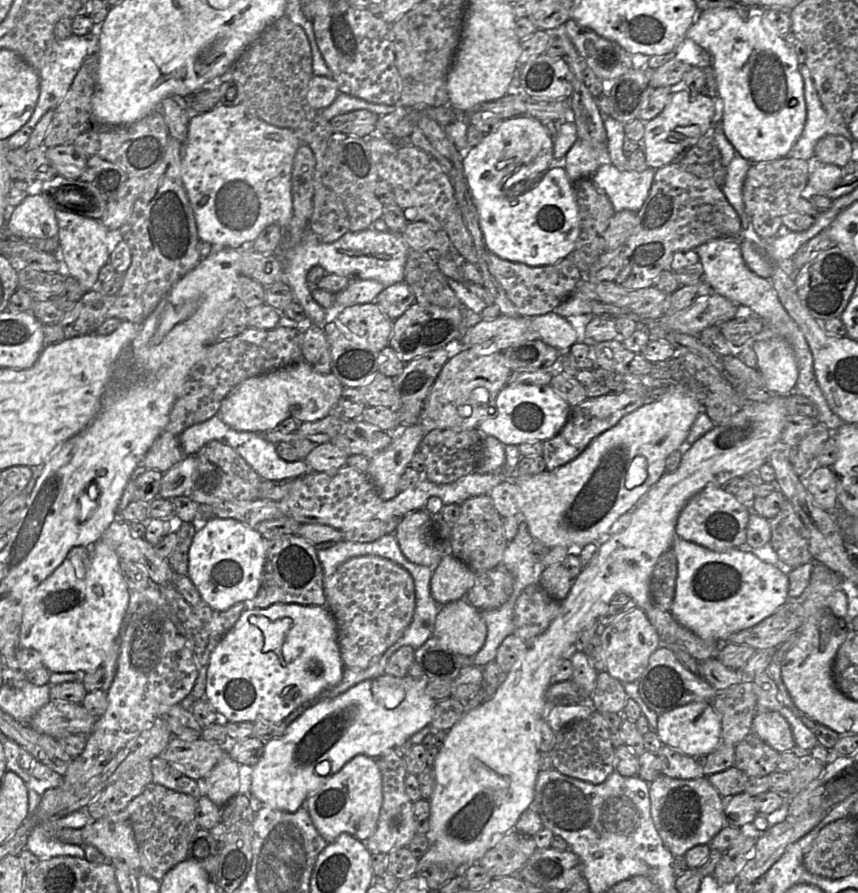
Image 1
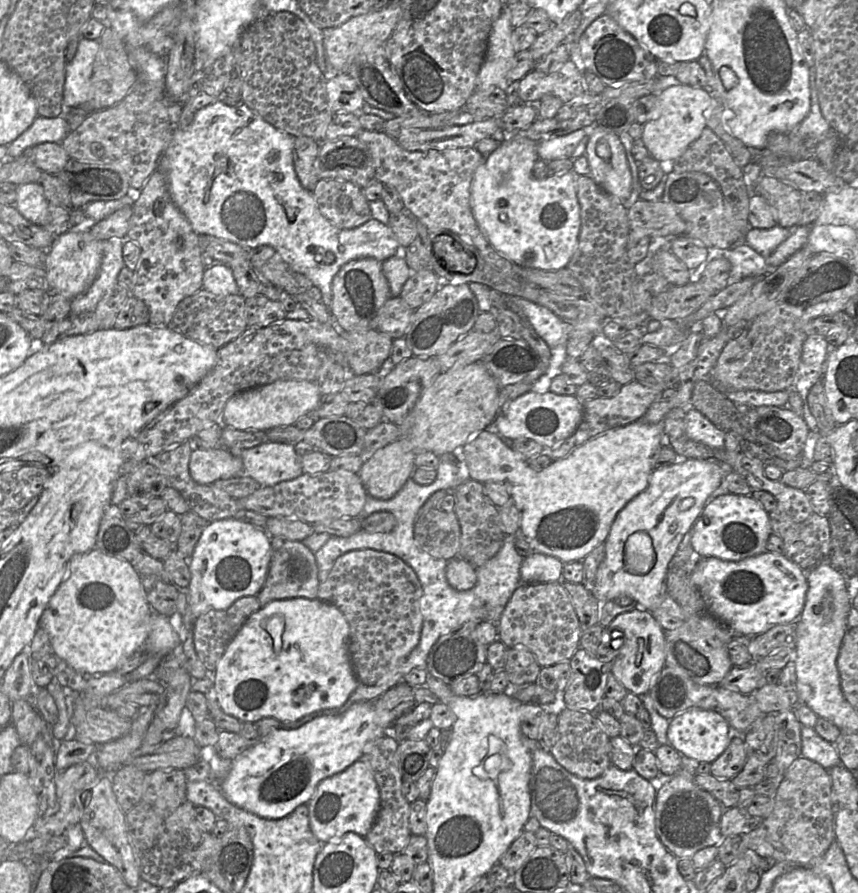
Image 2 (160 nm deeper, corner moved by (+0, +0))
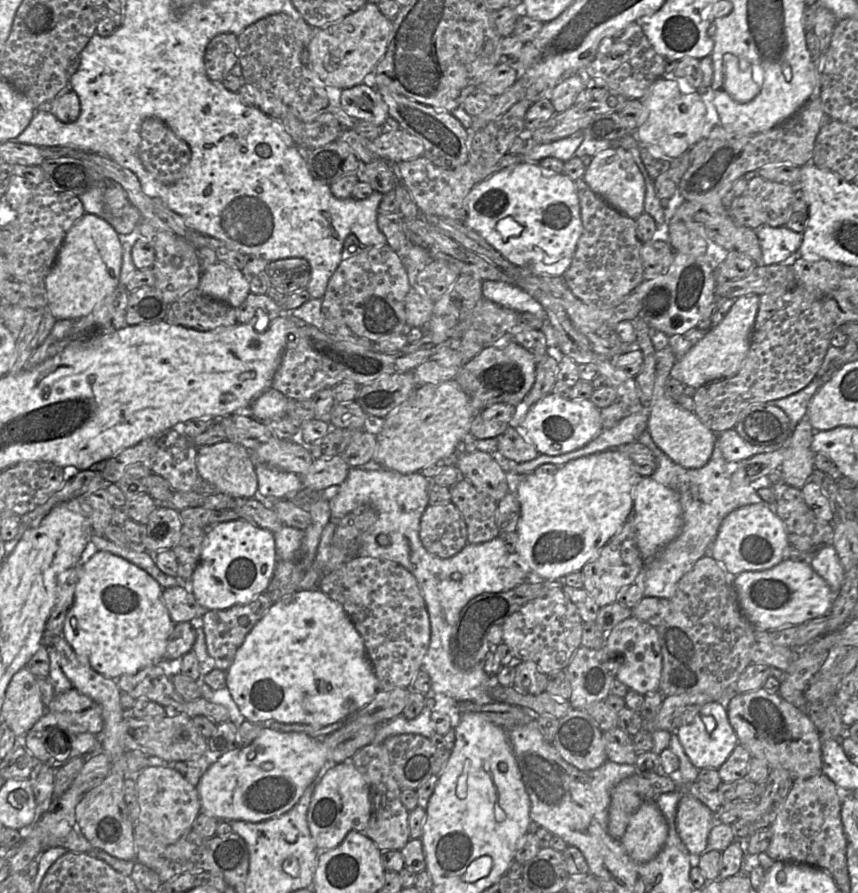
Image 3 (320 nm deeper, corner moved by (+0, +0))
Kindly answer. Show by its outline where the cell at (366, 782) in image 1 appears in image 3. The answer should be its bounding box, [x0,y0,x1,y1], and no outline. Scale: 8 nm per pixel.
[307,761,372,851]

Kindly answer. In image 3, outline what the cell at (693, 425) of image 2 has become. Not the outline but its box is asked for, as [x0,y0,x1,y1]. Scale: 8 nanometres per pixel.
[638,431,776,600]

